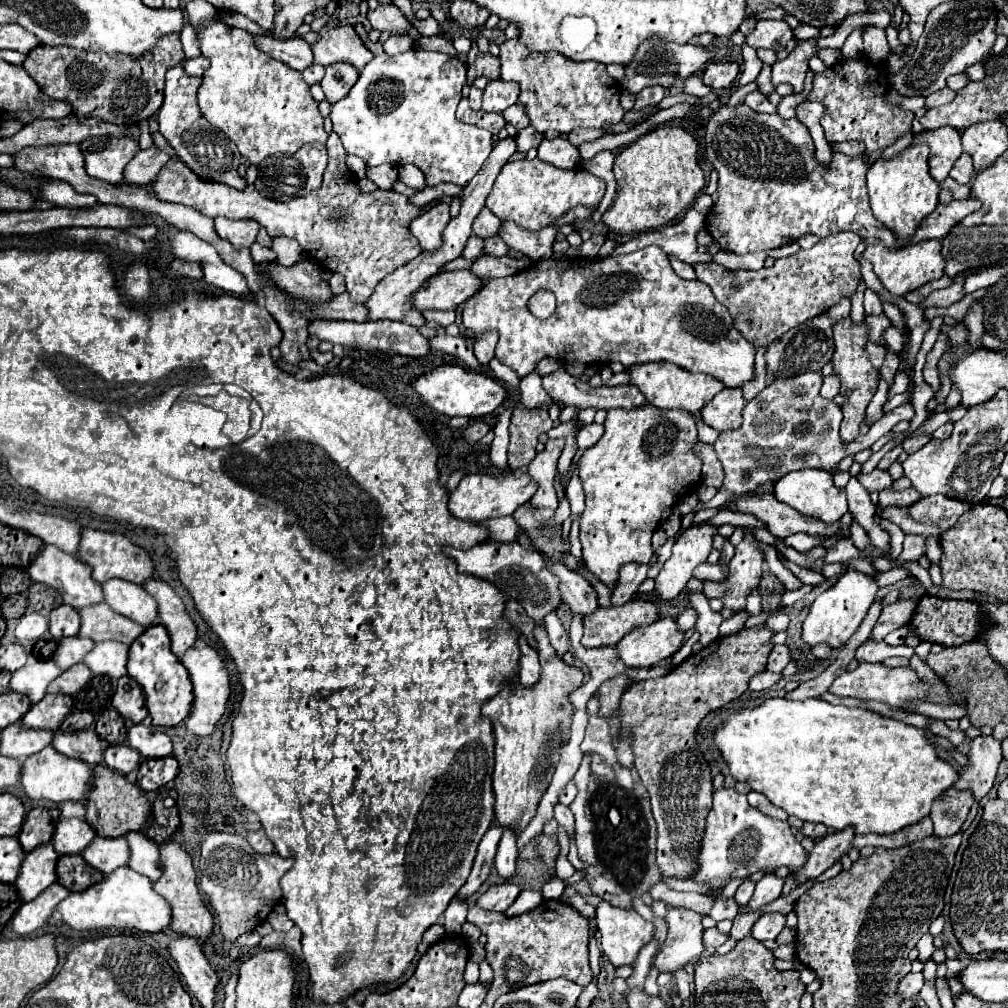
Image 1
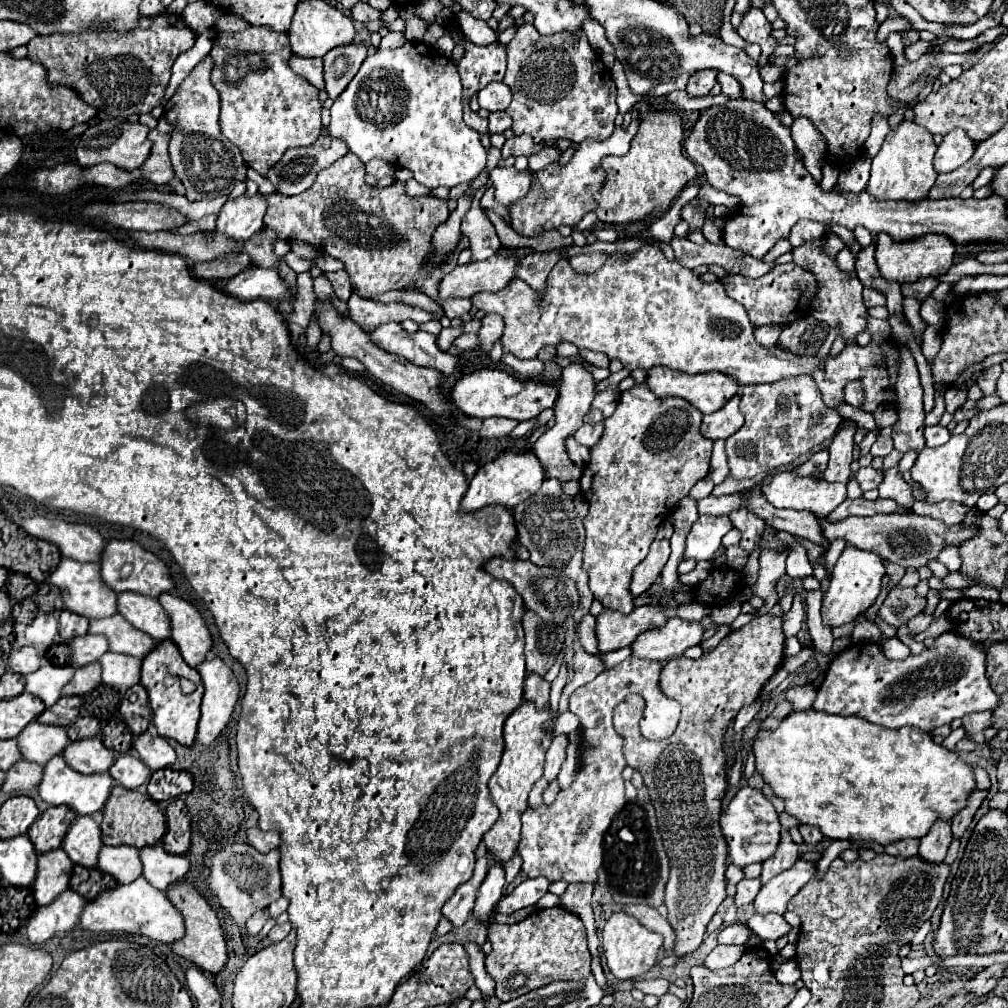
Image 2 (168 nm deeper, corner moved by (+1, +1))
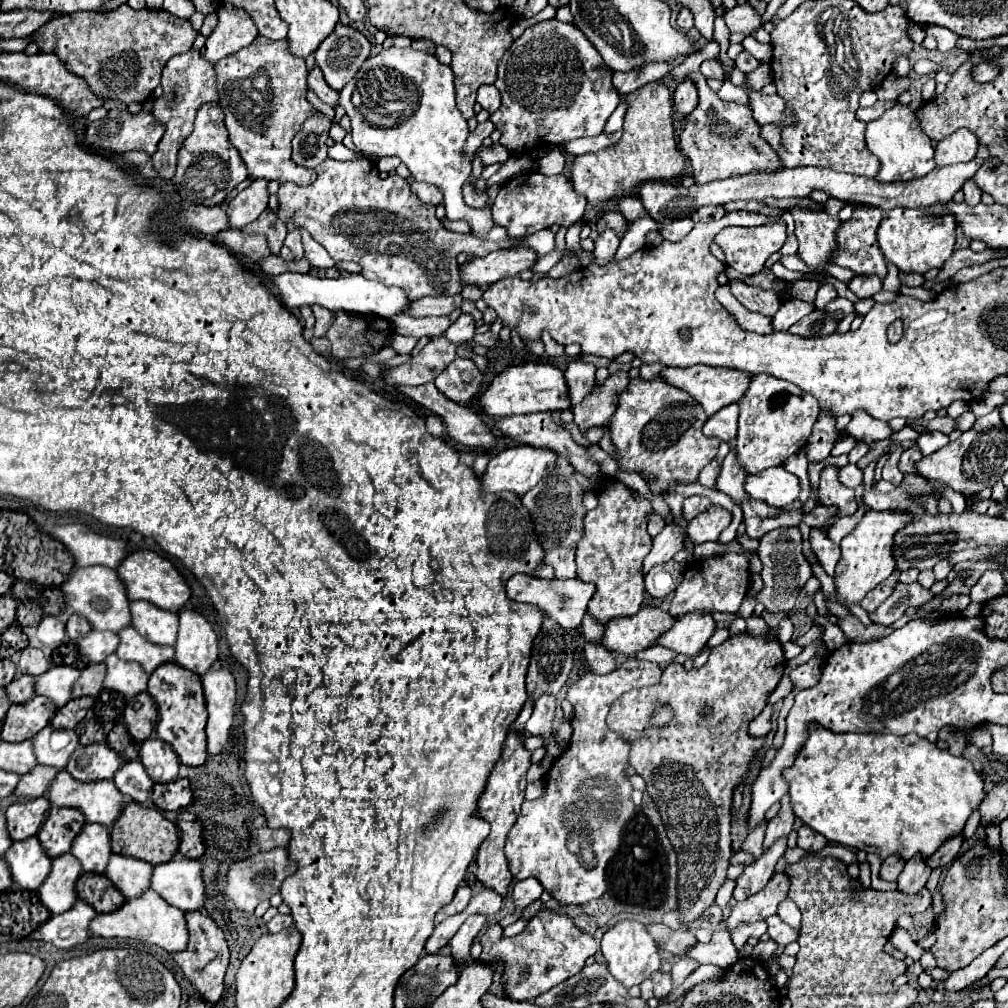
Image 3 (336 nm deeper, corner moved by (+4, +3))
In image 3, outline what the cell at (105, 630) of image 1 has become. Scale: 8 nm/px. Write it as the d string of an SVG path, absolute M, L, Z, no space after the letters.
M126 627L118 633L120 645L116 655L124 661L138 661L142 669L152 675L154 669L166 663L174 663L174 647L160 647L146 641L134 627Z

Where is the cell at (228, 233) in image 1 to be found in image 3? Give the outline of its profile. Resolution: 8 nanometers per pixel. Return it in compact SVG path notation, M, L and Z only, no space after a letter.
M256 179L250 187L240 191L230 203L228 203L228 217L232 229L242 229L268 207L268 179Z

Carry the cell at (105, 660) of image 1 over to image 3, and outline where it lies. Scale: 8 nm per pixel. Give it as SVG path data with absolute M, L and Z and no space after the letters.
M110 655L106 659L106 665L108 665L108 673L104 679L106 689L122 693L126 701L132 701L132 697L146 691L148 675L136 661L122 661L120 657Z

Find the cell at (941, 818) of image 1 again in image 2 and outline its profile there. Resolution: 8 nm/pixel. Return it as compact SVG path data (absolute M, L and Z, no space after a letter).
M939 819L939 823L935 823L935 827L931 827L931 831L921 839L919 855L929 863L939 863L945 859L949 843L951 843L951 823Z

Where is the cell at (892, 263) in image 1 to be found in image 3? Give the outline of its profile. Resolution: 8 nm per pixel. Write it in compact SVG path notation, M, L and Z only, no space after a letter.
M946 205L928 209L892 209L884 213L878 229L878 245L886 261L892 261L900 271L926 273L928 269L942 267L952 255L956 243L956 219L948 213Z

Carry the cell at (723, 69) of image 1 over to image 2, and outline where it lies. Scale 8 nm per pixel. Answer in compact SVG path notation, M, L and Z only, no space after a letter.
M703 69L703 71L693 73L689 79L689 85L687 85L687 93L693 97L707 95L717 83L717 73L719 71L715 71L715 69Z

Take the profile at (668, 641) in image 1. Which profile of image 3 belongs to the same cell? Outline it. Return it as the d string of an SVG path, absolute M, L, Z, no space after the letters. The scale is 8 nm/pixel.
M692 611L678 617L672 629L658 639L658 645L668 647L680 655L694 657L706 647L714 631L716 621L712 619L710 611Z

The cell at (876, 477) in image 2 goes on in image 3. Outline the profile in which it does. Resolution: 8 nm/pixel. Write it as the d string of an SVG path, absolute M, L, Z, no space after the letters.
M852 463L840 467L838 469L838 477L840 477L840 483L850 487L850 489L856 489L862 483L862 471L856 465L852 465Z

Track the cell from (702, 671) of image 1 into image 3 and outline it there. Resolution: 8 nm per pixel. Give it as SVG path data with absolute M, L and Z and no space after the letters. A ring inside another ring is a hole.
M740 633L730 637L722 645L710 649L710 657L706 665L700 669L686 671L680 663L670 663L656 685L624 693L612 703L612 709L608 713L606 719L608 727L632 743L630 765L636 769L640 777L644 777L646 793L656 803L666 825L668 839L672 841L678 853L678 893L680 893L678 911L682 913L684 927L690 927L692 921L714 903L714 897L726 879L726 869L732 857L730 847L732 795L734 789L746 781L750 765L764 745L764 737L752 737L748 733L748 725L768 705L768 695L778 685L784 667L786 667L784 651L776 639L768 641L768 637L752 637L750 633ZM660 705L668 705L674 713L672 719L662 727L652 723L654 711ZM704 707L712 709L708 717L702 715Z

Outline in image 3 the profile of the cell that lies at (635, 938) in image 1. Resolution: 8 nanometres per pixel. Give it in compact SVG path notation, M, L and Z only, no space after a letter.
M632 919L620 921L620 923L616 923L612 929L608 929L604 933L604 937L602 937L602 955L604 955L606 963L608 963L610 973L626 989L630 989L634 985L640 985L644 979L650 979L650 975L654 971L658 971L660 965L662 965L660 955L658 955L658 945L654 943L654 939L646 931L646 927L640 921L632 921Z

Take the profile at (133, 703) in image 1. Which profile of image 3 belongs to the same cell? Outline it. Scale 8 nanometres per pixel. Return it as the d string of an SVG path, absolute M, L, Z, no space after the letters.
M140 693L136 697L136 701L140 703L140 709L136 711L132 705L128 705L126 711L124 711L124 723L130 731L130 735L138 743L142 743L154 731L154 725L158 721L158 709L156 709L156 703L152 701L152 697L148 693Z

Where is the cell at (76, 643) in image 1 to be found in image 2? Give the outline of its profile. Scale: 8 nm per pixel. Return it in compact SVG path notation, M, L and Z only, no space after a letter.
M83 635L71 641L73 667L83 667L97 661L107 651L107 639L103 635Z

